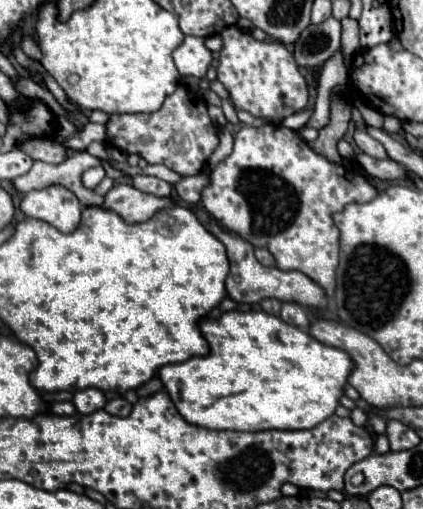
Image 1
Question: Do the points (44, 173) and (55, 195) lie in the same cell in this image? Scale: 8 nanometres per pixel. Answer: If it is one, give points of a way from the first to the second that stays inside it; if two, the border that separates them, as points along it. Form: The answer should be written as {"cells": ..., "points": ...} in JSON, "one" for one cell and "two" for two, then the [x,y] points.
{"cells":"two","points":[[23,195],[29,191],[46,189],[51,185],[62,185],[74,193]]}

